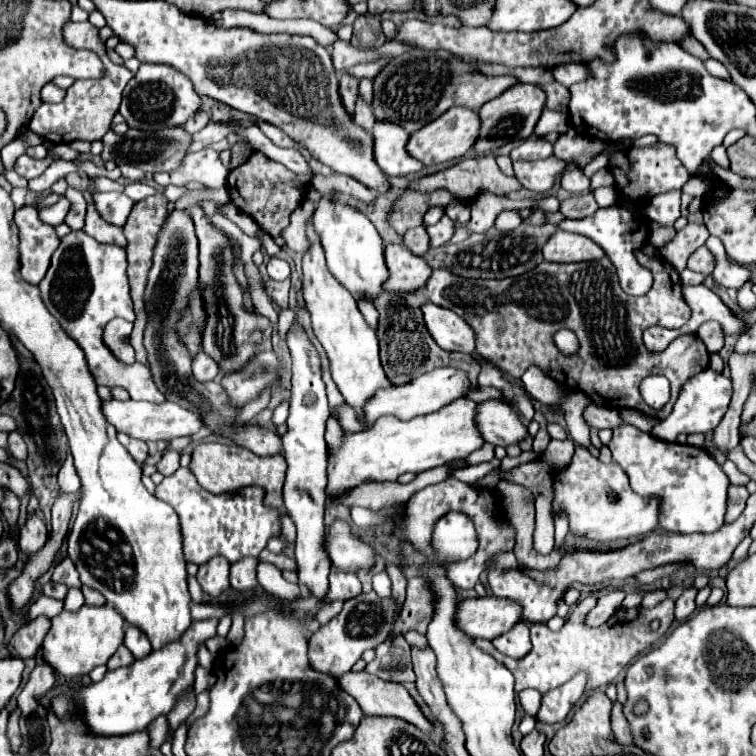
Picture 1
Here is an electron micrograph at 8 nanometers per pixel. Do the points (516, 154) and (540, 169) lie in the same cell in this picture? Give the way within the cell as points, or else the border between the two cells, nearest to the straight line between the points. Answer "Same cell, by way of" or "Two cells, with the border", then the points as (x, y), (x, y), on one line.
Two cells, with the border (513, 161), (541, 160), (546, 159), (548, 156), (554, 154)

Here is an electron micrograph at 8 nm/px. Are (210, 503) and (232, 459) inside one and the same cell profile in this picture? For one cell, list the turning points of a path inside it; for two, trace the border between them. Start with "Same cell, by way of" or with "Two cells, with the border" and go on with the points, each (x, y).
Two cells, with the border (189, 467), (189, 471), (196, 477), (197, 483), (205, 491), (212, 494), (237, 493), (239, 489), (244, 489), (248, 486), (259, 486), (262, 488)

